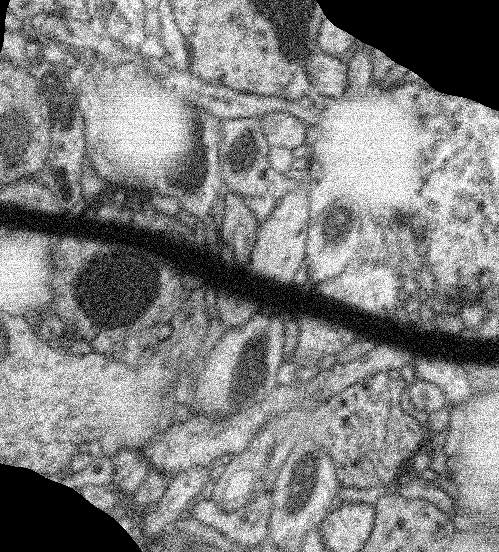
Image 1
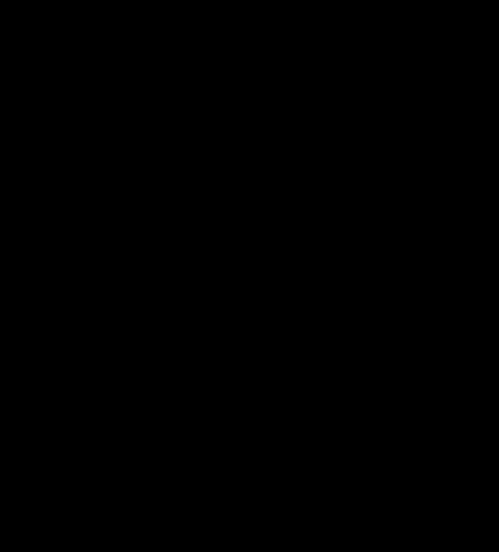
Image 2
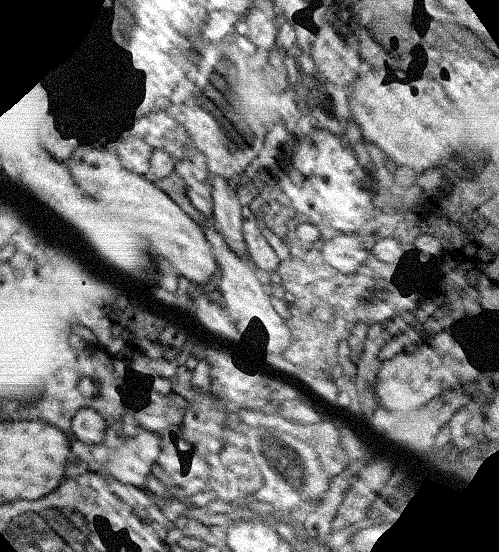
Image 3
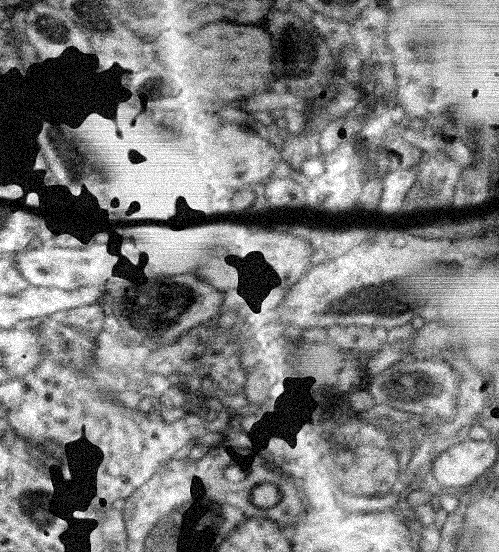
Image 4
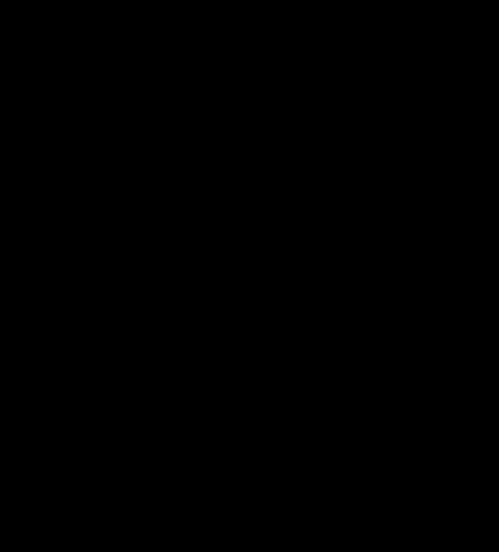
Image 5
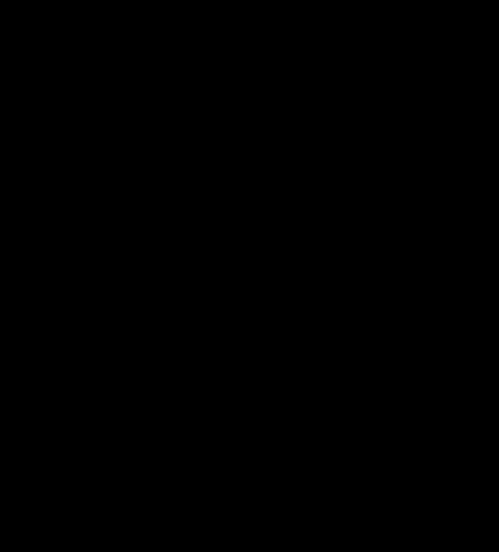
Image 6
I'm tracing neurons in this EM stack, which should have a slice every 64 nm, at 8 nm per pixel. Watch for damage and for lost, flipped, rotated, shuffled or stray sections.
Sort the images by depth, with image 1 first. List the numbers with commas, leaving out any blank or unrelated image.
1, 3, 4

